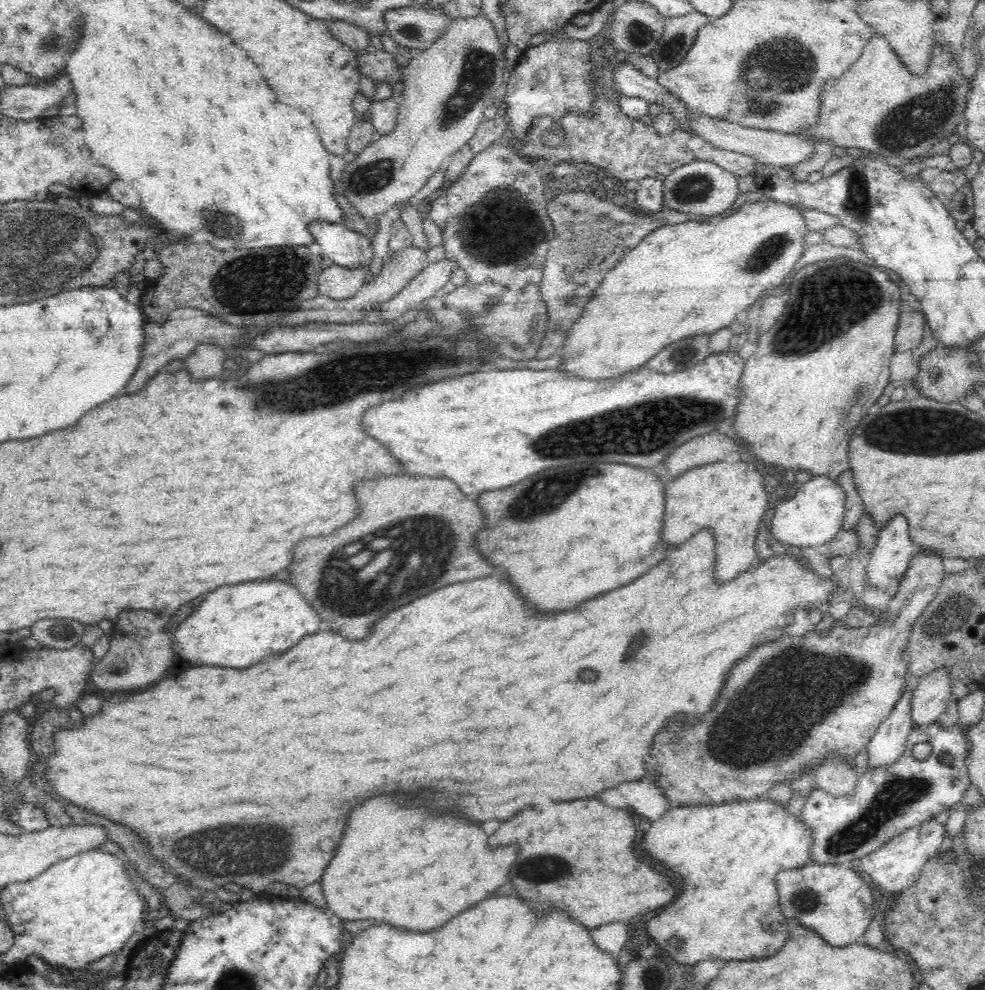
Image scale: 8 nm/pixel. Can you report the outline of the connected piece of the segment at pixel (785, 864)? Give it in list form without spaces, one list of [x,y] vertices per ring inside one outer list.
[[[769,796],[764,798],[756,798],[754,800],[740,800],[740,802],[730,802],[730,804],[718,804],[718,806],[678,806],[668,809],[658,822],[652,824],[652,828],[648,830],[648,834],[642,840],[642,848],[646,848],[646,854],[650,858],[654,858],[658,864],[666,866],[672,874],[678,874],[680,884],[682,884],[682,892],[676,898],[676,902],[672,906],[668,906],[660,916],[656,916],[654,920],[650,920],[648,924],[648,934],[650,938],[654,938],[660,944],[661,952],[664,952],[680,964],[697,965],[704,959],[722,959],[724,962],[731,960],[759,959],[762,957],[772,956],[776,954],[784,946],[791,933],[791,923],[782,909],[778,898],[778,887],[776,887],[776,876],[784,870],[792,870],[792,868],[804,867],[809,863],[810,850],[814,844],[812,837],[812,829],[802,823],[802,819],[794,813],[788,811],[788,805],[781,806],[778,802],[773,802]]]

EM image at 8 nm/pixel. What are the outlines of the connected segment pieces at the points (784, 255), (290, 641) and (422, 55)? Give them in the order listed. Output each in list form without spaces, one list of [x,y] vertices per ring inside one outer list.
[[[762,198],[759,201],[746,201],[729,216],[718,217],[716,222],[714,222],[714,219],[700,220],[700,222],[698,222],[698,220],[687,220],[678,224],[669,224],[657,228],[655,231],[647,234],[640,244],[631,248],[631,250],[623,256],[614,270],[607,272],[603,278],[603,282],[596,288],[598,292],[595,291],[590,302],[586,304],[584,316],[572,324],[572,328],[570,328],[572,332],[568,332],[568,338],[566,338],[564,346],[560,348],[560,352],[558,353],[564,362],[566,362],[566,364],[564,364],[564,370],[566,370],[568,374],[582,376],[582,378],[594,378],[594,380],[612,378],[612,376],[618,376],[618,374],[624,374],[625,372],[640,368],[644,362],[648,362],[654,354],[658,354],[664,346],[668,346],[668,344],[672,344],[672,342],[681,341],[682,338],[686,338],[686,336],[711,336],[711,334],[717,330],[730,326],[732,322],[736,322],[738,312],[745,311],[758,300],[761,301],[766,290],[780,287],[784,283],[784,278],[786,278],[788,274],[794,273],[797,261],[804,255],[806,247],[804,238],[806,238],[806,234],[808,234],[809,231],[802,217],[802,211],[803,207],[797,205]]]
[[[256,580],[216,588],[192,612],[174,628],[171,641],[173,654],[178,654],[180,662],[195,667],[208,664],[246,668],[270,654],[286,652],[306,634],[314,634],[324,627],[320,615],[300,590],[280,580]]]
[[[483,13],[458,17],[451,21],[444,36],[420,51],[408,66],[402,68],[404,87],[396,128],[390,134],[377,135],[351,163],[347,163],[336,185],[336,191],[346,197],[367,222],[376,222],[395,204],[418,194],[426,186],[428,178],[444,168],[446,162],[470,142],[478,126],[484,122],[484,109],[488,102],[501,94],[506,70],[505,47],[500,43],[494,23]]]

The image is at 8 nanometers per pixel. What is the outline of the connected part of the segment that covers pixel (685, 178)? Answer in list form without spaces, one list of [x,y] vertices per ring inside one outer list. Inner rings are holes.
[[[696,160],[690,164],[678,166],[664,180],[665,207],[678,209],[686,214],[696,214],[696,216],[722,214],[732,208],[736,196],[740,193],[737,179],[736,175],[709,160]]]

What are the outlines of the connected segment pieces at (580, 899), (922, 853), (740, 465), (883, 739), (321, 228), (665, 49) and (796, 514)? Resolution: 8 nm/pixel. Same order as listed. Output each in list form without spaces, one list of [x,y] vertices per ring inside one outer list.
[[[572,800],[566,804],[558,804],[554,810],[522,810],[490,836],[490,844],[492,848],[512,842],[520,844],[520,854],[510,872],[510,880],[512,884],[516,884],[522,898],[536,902],[542,900],[542,908],[550,904],[564,908],[572,914],[572,918],[576,918],[576,922],[592,930],[610,922],[628,922],[636,914],[644,914],[670,904],[676,896],[672,884],[660,888],[660,882],[666,880],[666,876],[654,870],[638,854],[636,834],[636,826],[626,812],[610,808],[600,800]]]
[[[930,818],[928,822],[922,822],[920,826],[914,826],[902,834],[894,836],[886,844],[882,844],[880,849],[866,853],[866,856],[858,859],[859,866],[880,888],[892,893],[900,892],[905,888],[910,888],[918,881],[926,861],[939,852],[945,835],[945,826],[935,818]]]
[[[734,457],[729,460],[700,465],[684,472],[683,475],[665,482],[665,512],[662,529],[663,546],[679,545],[692,538],[700,529],[710,528],[716,541],[716,578],[720,582],[736,578],[742,570],[756,562],[756,536],[764,514],[768,510],[771,496],[764,489],[764,474],[756,462],[744,462]]]
[[[907,682],[899,701],[888,714],[888,718],[876,729],[874,736],[867,745],[869,755],[868,768],[886,770],[896,764],[903,756],[907,739],[914,721],[912,721],[912,696],[914,689]]]
[[[313,220],[309,231],[320,245],[321,254],[329,263],[342,268],[370,268],[374,249],[370,238],[358,234],[342,223]]]
[[[696,9],[684,16],[667,17],[664,34],[658,46],[650,52],[660,72],[666,72],[684,61],[698,30],[710,21],[709,17]]]
[[[814,475],[792,498],[777,503],[772,518],[772,537],[786,546],[818,546],[830,542],[841,532],[846,514],[846,493],[838,481],[828,475]]]

